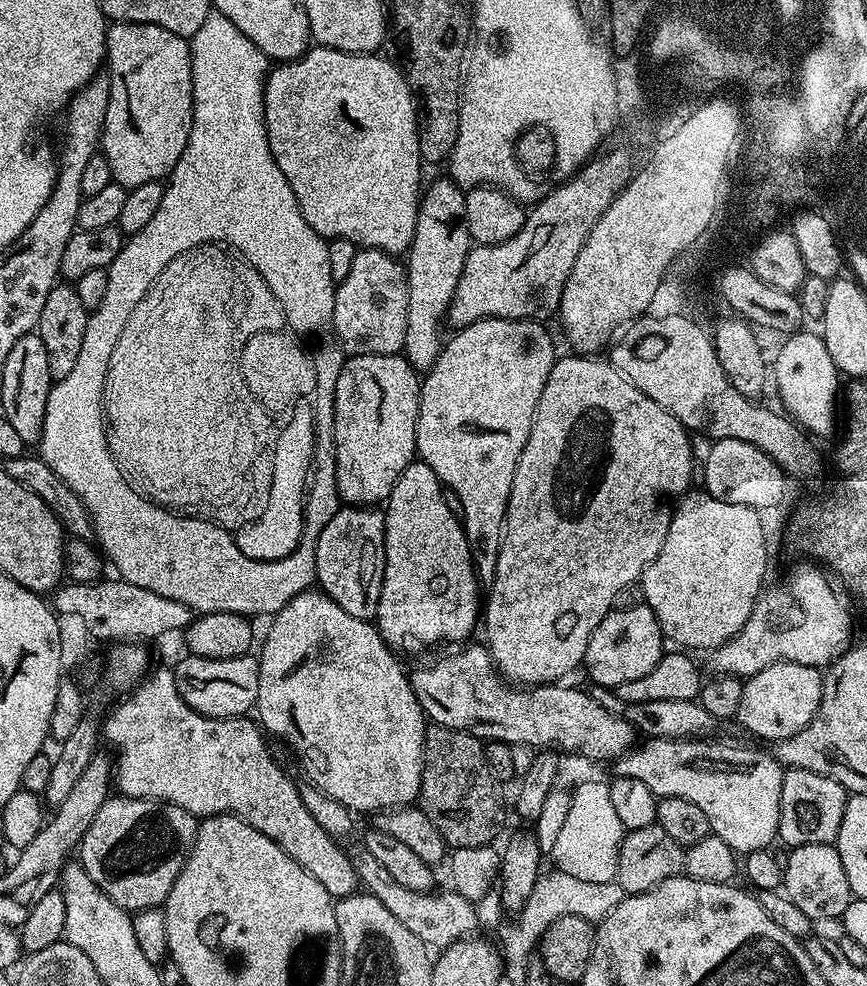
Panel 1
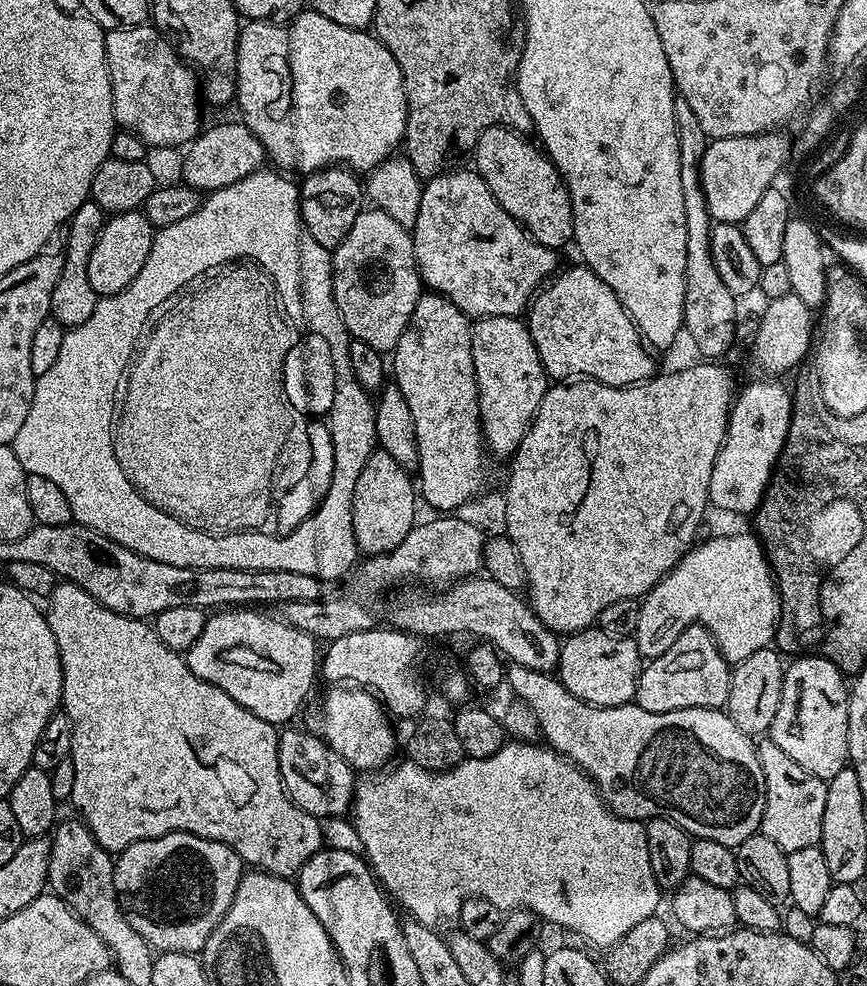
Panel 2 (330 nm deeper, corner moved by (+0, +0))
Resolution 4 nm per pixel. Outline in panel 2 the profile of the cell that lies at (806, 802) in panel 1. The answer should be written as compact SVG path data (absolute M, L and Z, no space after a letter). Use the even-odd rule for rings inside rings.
M771 738L761 739L756 745L756 753L766 778L766 806L759 835L770 838L774 846L787 853L817 847L822 834L822 814L826 810L826 781L814 778L814 774L806 774L790 754L774 746Z

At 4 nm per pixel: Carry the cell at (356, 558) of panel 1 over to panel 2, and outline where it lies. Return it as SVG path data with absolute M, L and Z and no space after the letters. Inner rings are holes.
M379 450L372 453L366 466L362 466L362 474L358 474L358 483L354 485L354 538L357 549L365 557L394 550L417 523L418 488L413 477L411 480L408 476L411 476L409 469Z

